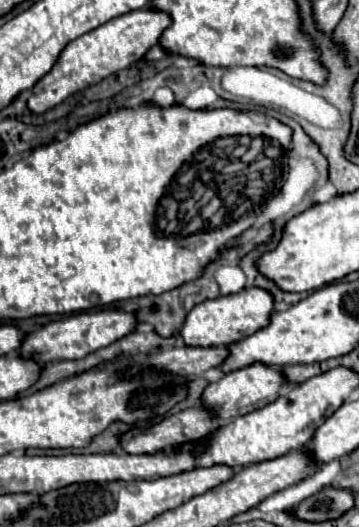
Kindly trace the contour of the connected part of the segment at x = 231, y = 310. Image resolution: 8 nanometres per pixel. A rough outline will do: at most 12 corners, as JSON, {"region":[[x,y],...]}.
{"region":[[243,289],[195,305],[179,331],[221,347],[267,325],[273,297]]}

